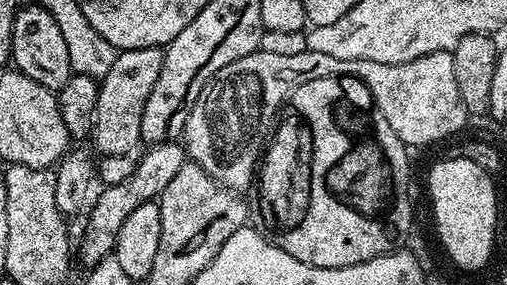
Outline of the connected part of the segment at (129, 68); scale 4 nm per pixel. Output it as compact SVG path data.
M158 47L135 48L120 51L96 87L97 111L93 114L91 142L97 145L98 155L110 154L117 150L121 154L136 151L141 142L141 121L143 108L147 104L147 96L151 96L151 88L159 78L161 65L165 59L164 53Z

